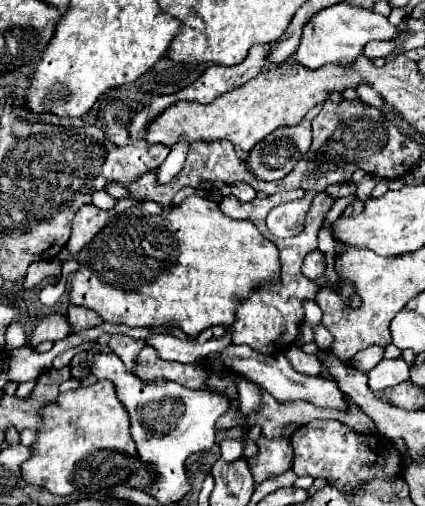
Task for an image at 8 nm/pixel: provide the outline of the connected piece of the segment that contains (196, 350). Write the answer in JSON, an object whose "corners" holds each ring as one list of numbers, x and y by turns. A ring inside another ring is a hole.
{"corners":[[230,328,226,330,226,334,222,338,218,338,218,340,212,338,206,344,182,342,176,336,170,336,170,334,154,334,154,336,148,336,146,342,158,350,162,360,188,364,188,362,202,360,202,358,206,358,210,354,218,354,222,346,228,346,230,344]]}

